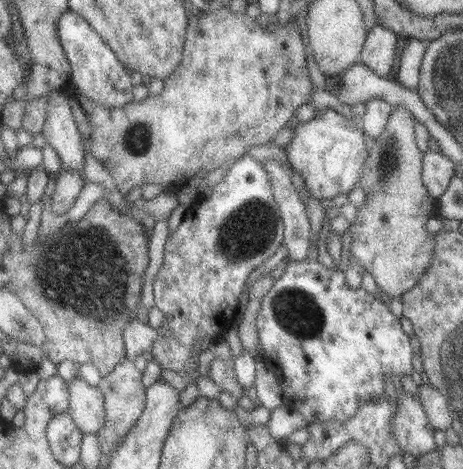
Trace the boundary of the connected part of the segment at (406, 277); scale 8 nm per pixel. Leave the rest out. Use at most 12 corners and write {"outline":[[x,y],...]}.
{"outline":[[414,117],[369,141],[350,253],[389,300],[433,265]]}

